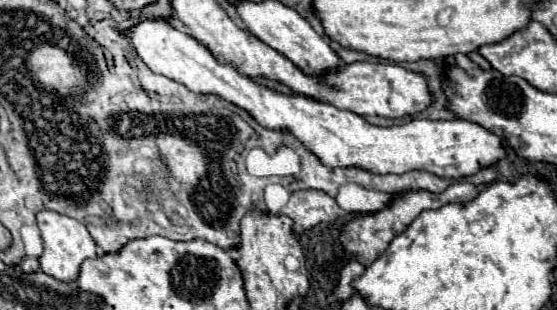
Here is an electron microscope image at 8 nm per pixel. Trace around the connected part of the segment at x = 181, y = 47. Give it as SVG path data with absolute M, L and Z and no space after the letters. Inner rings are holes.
M143 21L129 31L129 37L137 55L151 71L183 83L195 93L219 95L225 101L249 111L263 127L293 131L293 135L299 137L299 141L307 145L327 167L363 167L371 173L405 173L411 169L423 169L439 177L461 179L475 175L483 167L495 165L507 155L507 143L503 137L467 119L413 119L405 125L377 127L367 123L361 115L337 109L331 103L303 95L277 93L231 67L219 65L207 47L167 21Z

